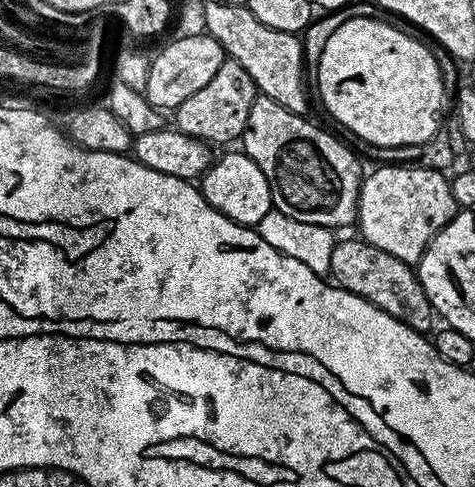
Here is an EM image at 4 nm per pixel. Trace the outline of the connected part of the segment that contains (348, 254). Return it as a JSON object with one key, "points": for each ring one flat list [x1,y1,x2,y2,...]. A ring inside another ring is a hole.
{"points":[[361,237,339,238,335,242,329,278,344,290,356,293,356,297,364,297,364,301,384,309,396,317,396,321,414,331,430,333,435,330,436,312,428,301,428,293,424,293,424,285,420,285,417,270,411,264,400,261,400,257,392,257,392,253,384,253,384,249,376,249,376,245]]}

